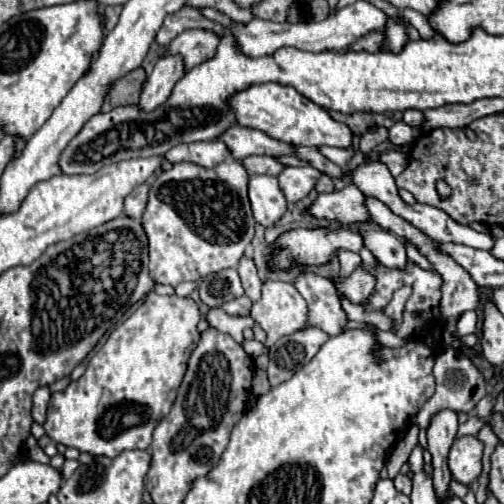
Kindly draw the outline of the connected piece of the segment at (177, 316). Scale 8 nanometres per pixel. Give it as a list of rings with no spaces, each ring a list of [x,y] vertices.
[[[151,291],[141,307],[137,307],[135,313],[123,321],[109,335],[105,345],[89,359],[83,377],[79,381],[71,381],[63,393],[53,393],[47,421],[43,425],[47,435],[55,443],[105,457],[117,457],[125,449],[147,449],[151,445],[153,429],[173,407],[177,389],[187,371],[187,361],[201,337],[197,331],[199,321],[201,311],[191,297],[161,297]]]

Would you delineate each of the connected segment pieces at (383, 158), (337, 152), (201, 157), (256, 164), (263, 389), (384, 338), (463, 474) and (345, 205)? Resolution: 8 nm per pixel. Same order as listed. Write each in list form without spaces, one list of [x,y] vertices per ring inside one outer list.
[[[385,149],[385,151],[381,151],[379,161],[383,165],[387,165],[387,169],[391,171],[393,177],[397,177],[407,167],[407,153],[397,151],[397,149]]]
[[[319,147],[321,155],[325,155],[329,161],[333,161],[339,167],[347,167],[347,161],[353,157],[353,147],[349,149],[337,149],[337,147]]]
[[[199,141],[191,145],[177,145],[175,149],[165,153],[165,159],[171,163],[193,161],[201,167],[215,167],[231,155],[223,141]]]
[[[267,155],[247,157],[243,163],[249,173],[265,173],[265,175],[273,175],[273,177],[277,177],[285,169],[283,163],[279,163],[275,157],[267,157]]]
[[[257,371],[253,377],[253,393],[255,395],[263,395],[269,391],[269,381],[267,381],[267,373],[265,371]]]
[[[371,326],[371,328],[373,329],[373,331],[375,331],[377,341],[379,341],[379,343],[381,343],[382,345],[385,345],[386,347],[389,347],[391,349],[398,349],[405,344],[406,340],[404,338],[399,338],[389,331],[381,331],[375,326]]]
[[[475,435],[457,437],[449,453],[449,469],[459,483],[473,483],[481,475],[483,443]]]
[[[351,179],[345,180],[345,189],[333,193],[321,193],[317,201],[309,207],[309,213],[319,219],[339,221],[341,225],[367,221],[365,195],[353,185]]]

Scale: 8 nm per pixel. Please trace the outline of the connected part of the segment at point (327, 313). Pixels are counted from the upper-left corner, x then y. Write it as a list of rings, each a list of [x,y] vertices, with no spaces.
[[[305,271],[297,277],[295,287],[309,305],[309,327],[319,325],[319,329],[323,329],[329,335],[343,331],[347,317],[343,309],[339,309],[337,289],[331,279]]]

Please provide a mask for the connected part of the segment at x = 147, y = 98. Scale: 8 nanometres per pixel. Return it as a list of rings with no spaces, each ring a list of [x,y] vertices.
[[[181,55],[161,57],[143,87],[139,107],[143,111],[157,109],[163,101],[167,101],[167,97],[171,95],[171,89],[183,77],[183,73],[185,73],[185,65]]]

